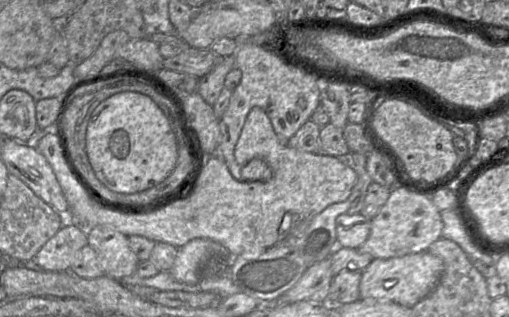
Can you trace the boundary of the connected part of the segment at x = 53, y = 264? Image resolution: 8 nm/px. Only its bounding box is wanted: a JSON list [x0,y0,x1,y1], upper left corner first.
[33,222,87,271]

